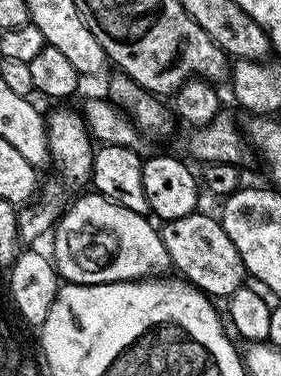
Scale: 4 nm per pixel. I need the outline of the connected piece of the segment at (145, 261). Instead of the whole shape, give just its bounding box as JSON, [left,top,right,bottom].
[52,191,171,285]

